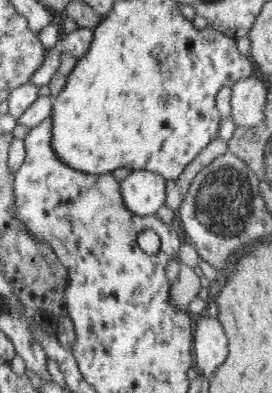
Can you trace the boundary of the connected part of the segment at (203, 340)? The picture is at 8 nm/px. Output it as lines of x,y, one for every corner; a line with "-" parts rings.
204,314
198,321
193,335
196,371
207,377
215,376
215,370
227,358
227,336
217,318

